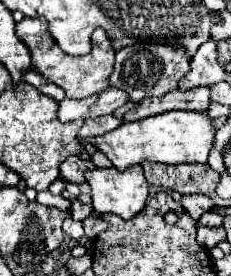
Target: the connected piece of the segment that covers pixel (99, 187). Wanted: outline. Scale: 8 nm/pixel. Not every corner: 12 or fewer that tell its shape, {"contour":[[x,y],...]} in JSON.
{"contour":[[140,164],[86,172],[92,206],[124,220],[148,200]]}

